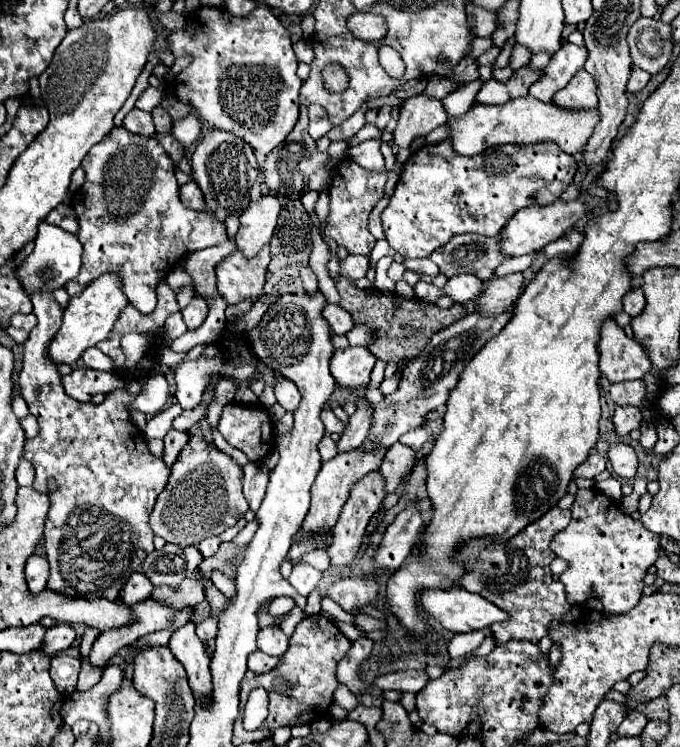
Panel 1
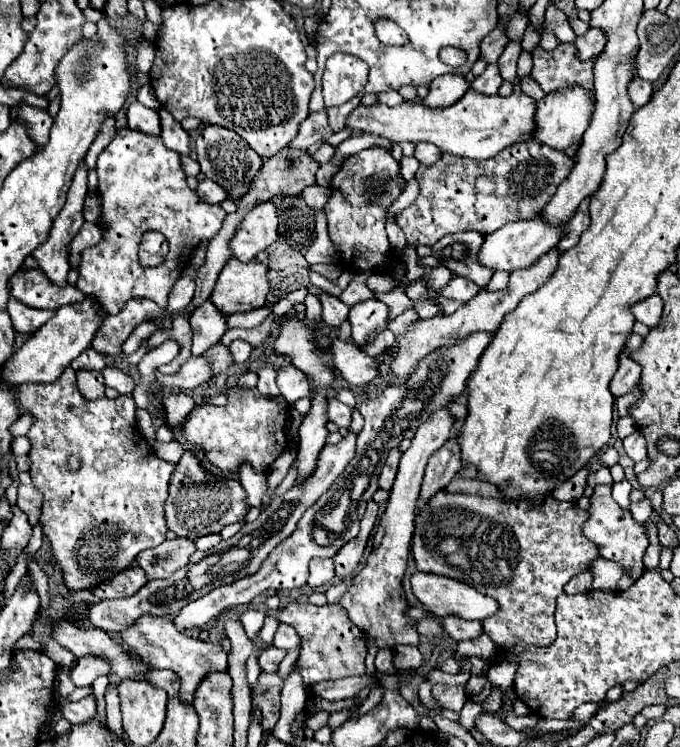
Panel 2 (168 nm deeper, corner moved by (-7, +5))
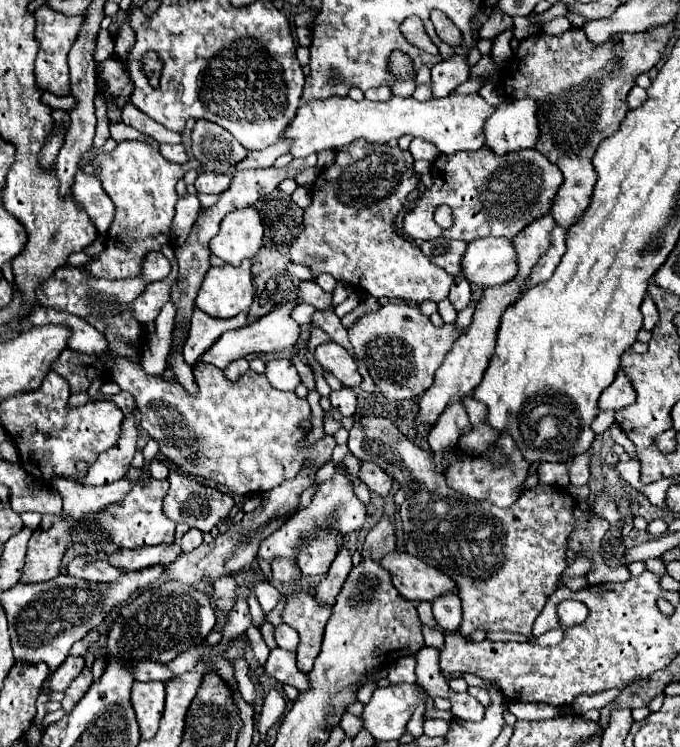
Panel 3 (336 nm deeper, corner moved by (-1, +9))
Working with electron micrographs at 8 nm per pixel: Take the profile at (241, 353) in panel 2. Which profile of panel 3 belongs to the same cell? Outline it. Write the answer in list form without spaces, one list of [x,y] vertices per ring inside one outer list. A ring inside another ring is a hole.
[[[296,301],[286,303],[278,309],[274,309],[272,313],[268,313],[266,317],[256,319],[254,323],[248,323],[248,325],[244,325],[240,329],[234,329],[234,331],[226,331],[206,353],[202,353],[202,357],[198,361],[206,363],[206,365],[214,365],[218,369],[226,369],[228,363],[236,361],[236,359],[242,359],[250,353],[272,353],[272,351],[282,351],[282,349],[294,345],[298,335],[300,335],[298,323],[290,317],[290,311],[292,311],[294,305],[296,305]]]

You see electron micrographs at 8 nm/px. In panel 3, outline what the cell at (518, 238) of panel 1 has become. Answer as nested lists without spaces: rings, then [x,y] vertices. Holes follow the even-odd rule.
[[[482,237],[470,241],[462,257],[464,279],[480,287],[492,287],[508,283],[518,273],[518,259],[512,239],[506,237]]]

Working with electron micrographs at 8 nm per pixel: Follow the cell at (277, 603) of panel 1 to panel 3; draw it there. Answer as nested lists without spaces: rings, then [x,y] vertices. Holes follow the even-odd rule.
[[[264,581],[264,583],[260,583],[260,585],[254,587],[254,595],[256,595],[260,607],[268,613],[268,611],[272,611],[278,605],[278,599],[280,599],[282,593],[276,587],[272,587],[272,583]]]

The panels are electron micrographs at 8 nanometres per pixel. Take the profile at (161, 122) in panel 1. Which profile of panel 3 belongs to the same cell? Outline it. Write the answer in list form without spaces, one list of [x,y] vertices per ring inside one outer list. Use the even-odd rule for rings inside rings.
[[[162,143],[162,145],[160,145],[160,153],[162,153],[168,161],[174,161],[174,163],[186,163],[186,161],[188,161],[188,155],[186,155],[186,149],[184,149],[182,143],[178,143],[178,145]]]

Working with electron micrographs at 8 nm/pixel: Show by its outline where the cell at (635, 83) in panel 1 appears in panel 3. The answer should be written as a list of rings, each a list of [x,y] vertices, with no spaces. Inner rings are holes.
[[[634,85],[632,91],[628,93],[628,107],[630,107],[630,109],[636,109],[636,107],[640,107],[644,101],[646,101],[646,89]]]

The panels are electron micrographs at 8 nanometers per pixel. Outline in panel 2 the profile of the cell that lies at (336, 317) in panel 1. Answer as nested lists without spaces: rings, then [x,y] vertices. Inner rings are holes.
[[[318,293],[318,299],[322,303],[322,317],[328,327],[340,327],[340,323],[348,319],[348,307],[338,297]]]

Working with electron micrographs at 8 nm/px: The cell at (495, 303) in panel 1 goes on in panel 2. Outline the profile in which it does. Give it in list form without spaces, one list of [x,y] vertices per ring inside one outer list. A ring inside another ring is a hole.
[[[552,249],[552,251],[550,251],[548,255],[544,255],[538,263],[534,263],[532,269],[514,271],[514,273],[510,275],[510,283],[508,283],[506,289],[494,291],[494,293],[482,289],[474,299],[470,299],[468,303],[464,303],[464,305],[462,305],[456,313],[452,313],[452,315],[440,315],[440,317],[434,317],[434,319],[416,319],[414,323],[410,323],[410,325],[406,327],[406,333],[404,333],[400,339],[396,339],[398,351],[396,351],[396,355],[392,357],[392,361],[390,361],[390,371],[396,375],[396,379],[398,379],[400,383],[404,383],[404,381],[408,381],[408,379],[414,375],[418,363],[420,363],[430,351],[434,351],[434,349],[438,349],[438,347],[454,345],[454,341],[462,341],[462,339],[466,339],[468,335],[478,333],[478,331],[496,331],[496,329],[500,327],[500,323],[502,323],[502,319],[504,319],[506,313],[510,313],[526,295],[538,291],[538,289],[552,277],[552,273],[558,269],[558,259],[560,259],[558,249]]]

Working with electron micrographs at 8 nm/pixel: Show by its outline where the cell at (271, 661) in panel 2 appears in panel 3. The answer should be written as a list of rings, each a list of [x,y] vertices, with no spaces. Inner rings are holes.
[[[280,647],[272,649],[268,655],[268,661],[264,663],[264,671],[278,679],[280,683],[288,683],[292,687],[296,687],[298,691],[308,691],[310,689],[310,679],[306,673],[298,671],[296,667],[296,653],[284,651]]]

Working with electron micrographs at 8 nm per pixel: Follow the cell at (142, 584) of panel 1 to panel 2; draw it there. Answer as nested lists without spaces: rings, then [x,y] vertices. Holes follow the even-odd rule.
[[[134,565],[134,567],[128,567],[124,573],[112,577],[112,581],[108,581],[108,585],[100,585],[100,589],[96,589],[94,595],[98,599],[130,597],[144,585],[146,585],[146,575],[138,565]]]

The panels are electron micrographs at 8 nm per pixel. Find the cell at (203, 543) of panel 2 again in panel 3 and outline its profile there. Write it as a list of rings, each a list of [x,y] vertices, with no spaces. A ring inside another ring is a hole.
[[[190,529],[184,537],[182,537],[182,541],[180,541],[180,545],[182,545],[182,549],[184,551],[192,551],[192,549],[196,549],[198,545],[202,545],[204,541],[202,541],[202,533],[198,531],[198,529]]]

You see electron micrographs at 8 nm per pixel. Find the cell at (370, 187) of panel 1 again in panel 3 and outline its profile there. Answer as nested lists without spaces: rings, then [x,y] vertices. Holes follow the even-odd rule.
[[[356,139],[350,145],[338,149],[334,165],[318,175],[318,181],[310,191],[312,205],[304,211],[302,235],[292,243],[292,261],[304,261],[304,265],[312,269],[314,277],[318,277],[320,273],[330,273],[336,279],[344,279],[346,283],[364,289],[372,297],[388,297],[414,303],[420,303],[424,299],[432,299],[438,303],[440,299],[448,297],[448,289],[454,279],[444,269],[438,269],[438,265],[432,265],[432,261],[424,257],[420,247],[402,241],[392,229],[392,219],[402,209],[408,193],[414,191],[418,185],[412,163],[414,159],[410,151],[370,143],[366,139]]]

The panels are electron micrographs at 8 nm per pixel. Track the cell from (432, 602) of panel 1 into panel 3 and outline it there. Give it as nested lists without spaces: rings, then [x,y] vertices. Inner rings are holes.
[[[394,551],[382,559],[382,565],[392,573],[392,583],[408,601],[432,603],[446,593],[458,591],[454,579],[408,553]]]

